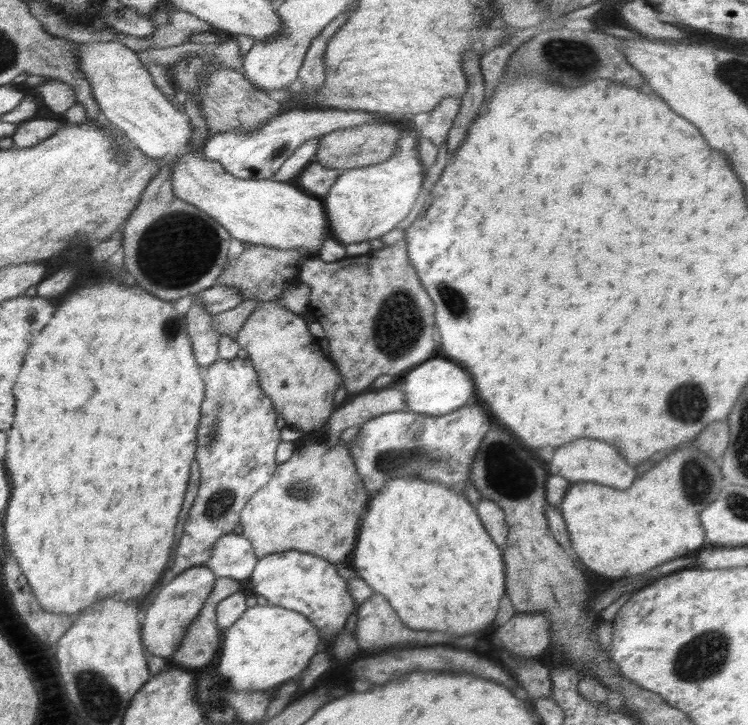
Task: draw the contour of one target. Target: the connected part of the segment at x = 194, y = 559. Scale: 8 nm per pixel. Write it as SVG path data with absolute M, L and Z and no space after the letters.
M238 357L217 360L212 366L202 369L201 376L205 395L196 446L200 486L187 514L172 570L158 581L156 592L182 571L207 565L213 544L238 526L244 505L266 486L277 467L275 454L281 441L281 430L276 426L277 414L270 398L260 389L253 364Z

